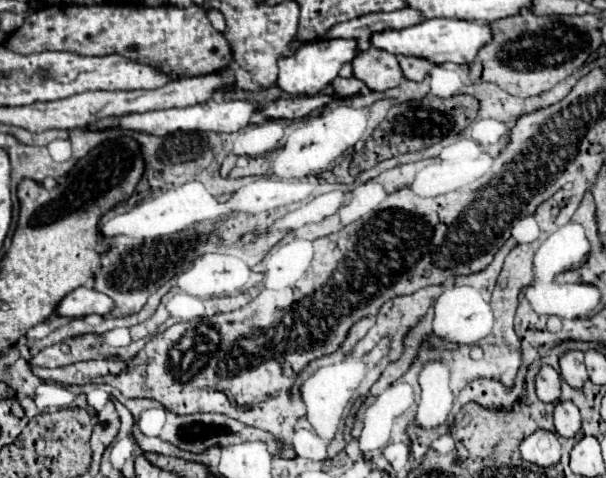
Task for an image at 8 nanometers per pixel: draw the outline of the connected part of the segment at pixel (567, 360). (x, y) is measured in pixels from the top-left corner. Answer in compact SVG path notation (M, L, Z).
M578 350L566 352L566 354L560 358L560 374L562 374L562 378L566 380L568 386L572 386L572 388L582 388L584 382L588 380L586 366L584 366L584 354L578 352Z

